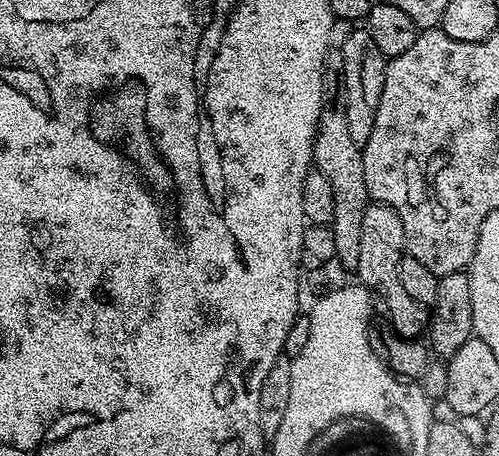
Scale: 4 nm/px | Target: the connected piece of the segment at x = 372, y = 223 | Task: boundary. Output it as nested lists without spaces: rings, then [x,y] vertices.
[[[371,202],[362,215],[361,244],[358,245],[358,265],[354,273],[369,291],[392,303],[392,311],[396,315],[412,315],[418,311],[417,303],[410,297],[410,293],[406,293],[406,289],[402,289],[398,281],[398,269],[405,247],[402,221],[396,211],[382,203]]]

